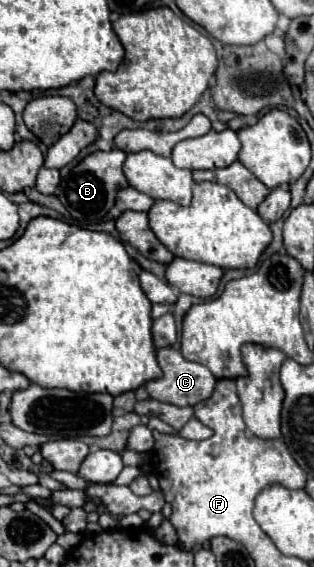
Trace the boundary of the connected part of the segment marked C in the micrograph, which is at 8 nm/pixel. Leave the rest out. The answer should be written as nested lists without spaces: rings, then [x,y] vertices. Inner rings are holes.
[[[159,348],[157,350],[157,362],[159,362],[159,366],[163,370],[163,376],[159,380],[151,380],[151,382],[145,384],[151,398],[155,398],[159,402],[179,406],[179,408],[195,406],[195,404],[211,398],[211,394],[215,390],[215,384],[217,384],[217,378],[211,374],[209,368],[205,368],[203,364],[185,360],[181,356],[181,352],[175,350],[175,348]]]

